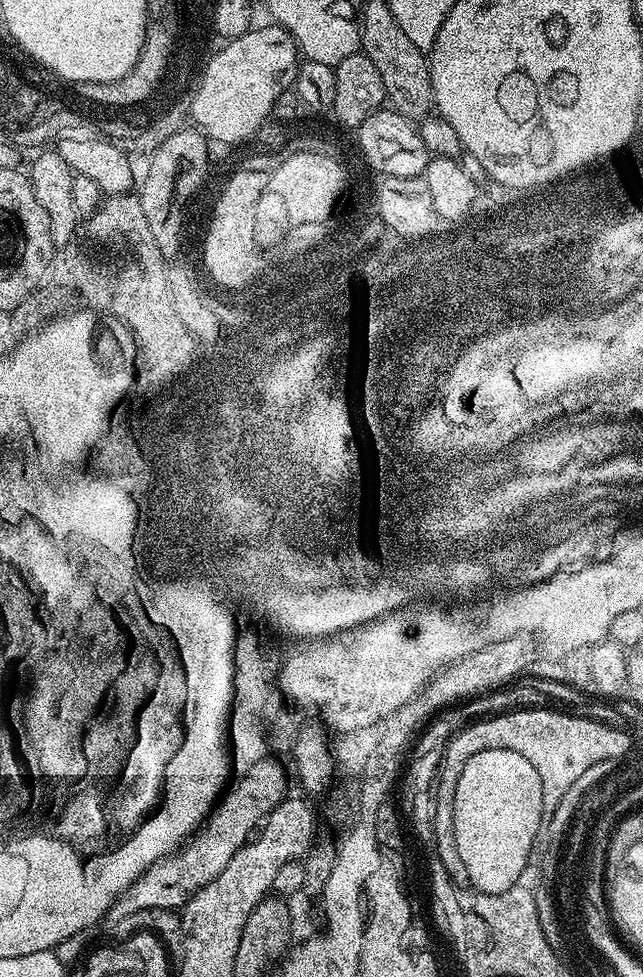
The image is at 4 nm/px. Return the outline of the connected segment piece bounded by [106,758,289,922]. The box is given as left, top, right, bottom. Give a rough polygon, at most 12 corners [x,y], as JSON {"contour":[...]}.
{"contour":[[265,758],[108,909],[183,909],[286,799]]}

